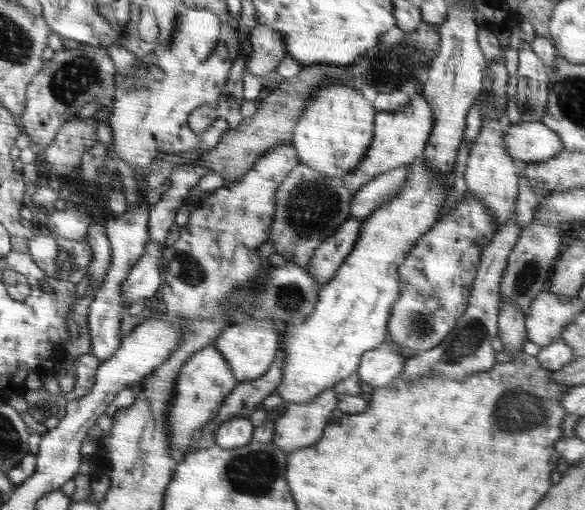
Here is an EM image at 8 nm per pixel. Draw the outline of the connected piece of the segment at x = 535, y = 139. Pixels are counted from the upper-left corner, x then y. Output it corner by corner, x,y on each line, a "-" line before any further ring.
517,122
509,123
509,126
505,126
504,130
506,138
504,142
508,147
508,152
513,160
519,159
525,163
539,162
549,160
557,156
564,149
561,138
555,131
551,130
548,126
545,126
542,122

